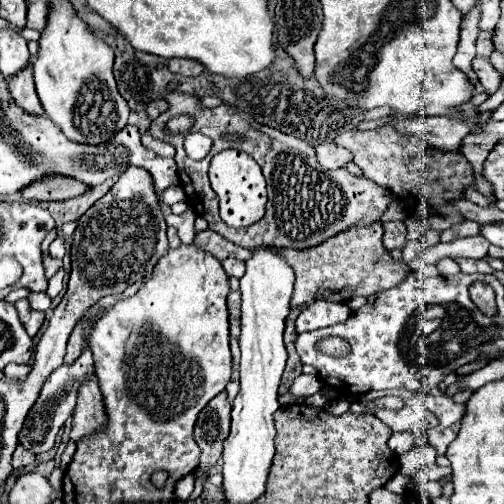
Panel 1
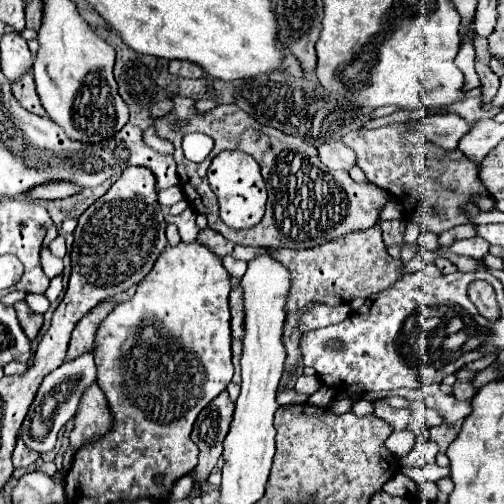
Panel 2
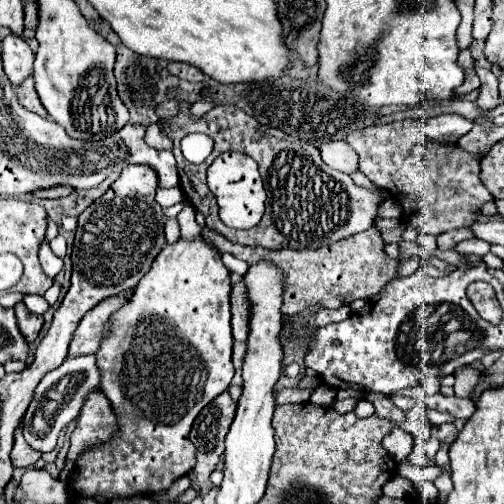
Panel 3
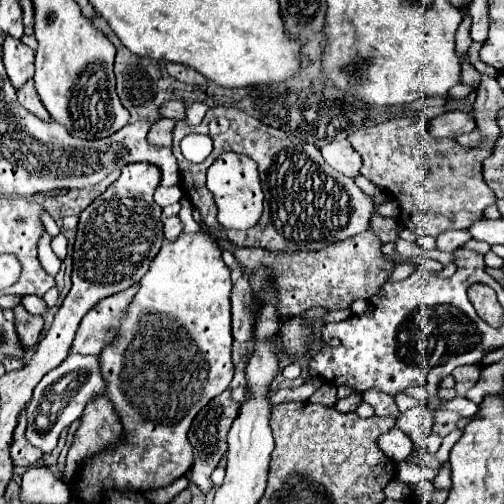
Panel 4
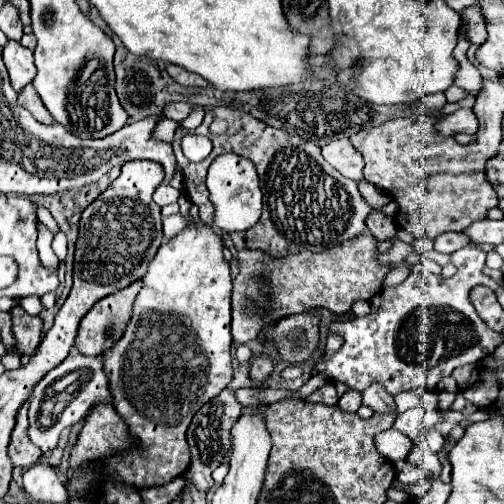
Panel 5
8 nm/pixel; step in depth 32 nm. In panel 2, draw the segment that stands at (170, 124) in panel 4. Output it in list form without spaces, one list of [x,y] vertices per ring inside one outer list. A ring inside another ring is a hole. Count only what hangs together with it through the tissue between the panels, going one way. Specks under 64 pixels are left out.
[[[150,126],[150,128],[144,132],[144,142],[157,152],[168,152],[168,154],[173,154],[174,152],[172,142],[160,138],[160,136],[156,134],[156,128],[154,128],[154,126]]]

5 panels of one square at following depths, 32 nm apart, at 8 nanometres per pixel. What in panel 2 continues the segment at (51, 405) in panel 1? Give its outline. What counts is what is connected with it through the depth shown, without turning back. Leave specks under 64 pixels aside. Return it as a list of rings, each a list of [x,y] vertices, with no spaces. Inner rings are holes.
[[[84,354],[78,356],[74,360],[66,360],[60,368],[52,370],[40,384],[36,398],[24,418],[22,424],[22,438],[28,444],[28,448],[36,450],[36,452],[50,452],[56,446],[56,436],[58,432],[66,426],[68,420],[72,420],[76,416],[80,398],[84,394],[86,388],[90,388],[94,382],[98,380],[96,374],[96,366],[94,366],[94,354]]]

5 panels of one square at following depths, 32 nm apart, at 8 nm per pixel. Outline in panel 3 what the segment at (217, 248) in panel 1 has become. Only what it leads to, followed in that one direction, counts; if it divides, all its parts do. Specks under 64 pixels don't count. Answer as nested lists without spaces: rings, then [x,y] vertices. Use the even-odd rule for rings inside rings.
[[[210,228],[202,230],[202,236],[216,246],[220,252],[230,252],[232,256],[244,260],[248,266],[268,260],[274,262],[284,272],[284,302],[282,302],[282,314],[294,316],[304,312],[310,306],[324,306],[324,308],[340,308],[348,306],[358,298],[370,298],[378,294],[390,280],[394,280],[398,260],[392,260],[384,254],[384,242],[380,240],[380,234],[376,228],[368,228],[362,234],[348,236],[340,242],[334,242],[330,246],[318,248],[318,250],[264,250],[264,248],[246,248],[232,244],[224,236],[212,232]]]

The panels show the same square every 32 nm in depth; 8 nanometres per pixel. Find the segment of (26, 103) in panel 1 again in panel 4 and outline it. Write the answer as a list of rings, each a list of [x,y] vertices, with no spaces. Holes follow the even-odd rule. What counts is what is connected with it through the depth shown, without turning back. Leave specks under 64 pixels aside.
[[[30,80],[28,84],[24,84],[24,88],[18,90],[18,100],[20,100],[20,104],[22,104],[26,110],[30,110],[30,112],[32,112],[34,116],[38,116],[40,120],[50,120],[48,110],[46,110],[44,104],[40,102],[40,96],[36,94],[32,80]]]

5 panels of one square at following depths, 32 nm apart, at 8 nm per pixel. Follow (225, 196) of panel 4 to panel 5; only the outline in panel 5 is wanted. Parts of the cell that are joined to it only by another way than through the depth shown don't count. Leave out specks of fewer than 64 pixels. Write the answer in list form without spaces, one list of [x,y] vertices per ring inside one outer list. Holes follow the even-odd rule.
[[[236,154],[218,156],[210,168],[206,186],[210,202],[214,204],[214,218],[210,224],[196,224],[196,228],[184,228],[176,236],[164,240],[148,266],[144,286],[136,298],[132,320],[128,322],[120,342],[104,354],[106,372],[110,378],[110,392],[114,396],[114,408],[128,424],[140,448],[116,458],[108,458],[100,464],[98,478],[114,478],[132,484],[134,488],[148,488],[166,484],[176,476],[182,476],[190,464],[186,430],[192,416],[214,396],[218,396],[232,380],[230,364],[230,292],[232,278],[230,266],[222,254],[224,236],[252,228],[260,220],[262,192],[256,176],[256,168],[250,160]]]

